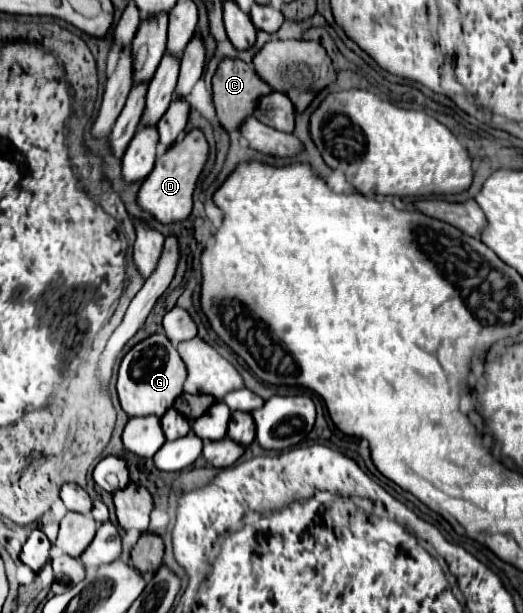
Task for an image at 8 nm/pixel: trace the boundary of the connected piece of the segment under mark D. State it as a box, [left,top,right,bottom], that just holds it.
[137,129,207,225]

